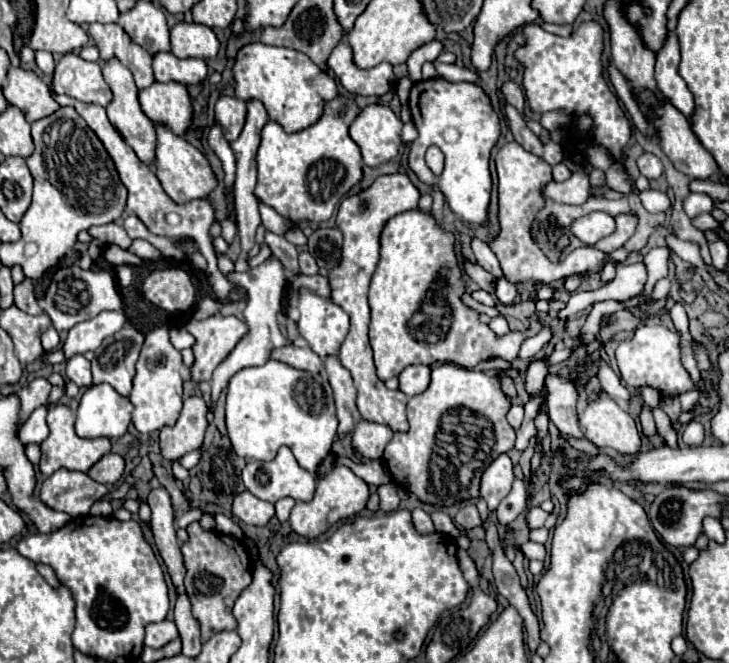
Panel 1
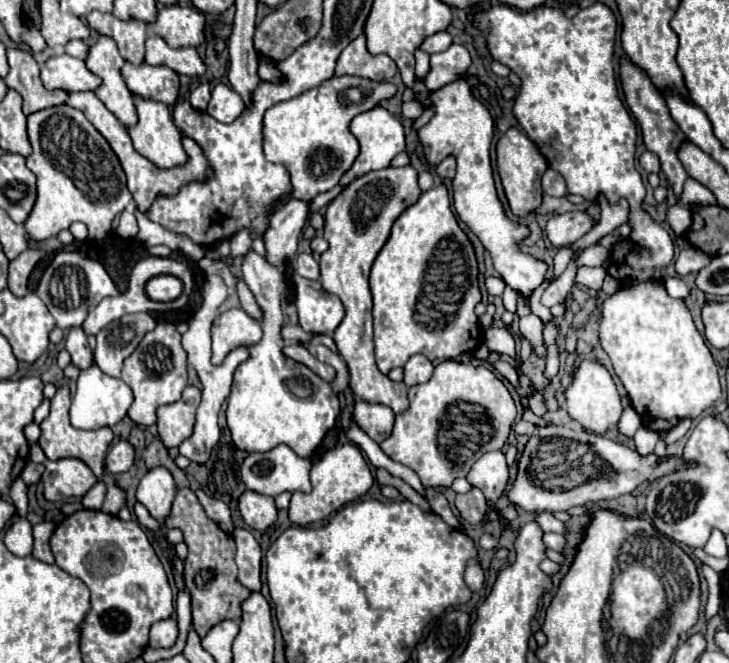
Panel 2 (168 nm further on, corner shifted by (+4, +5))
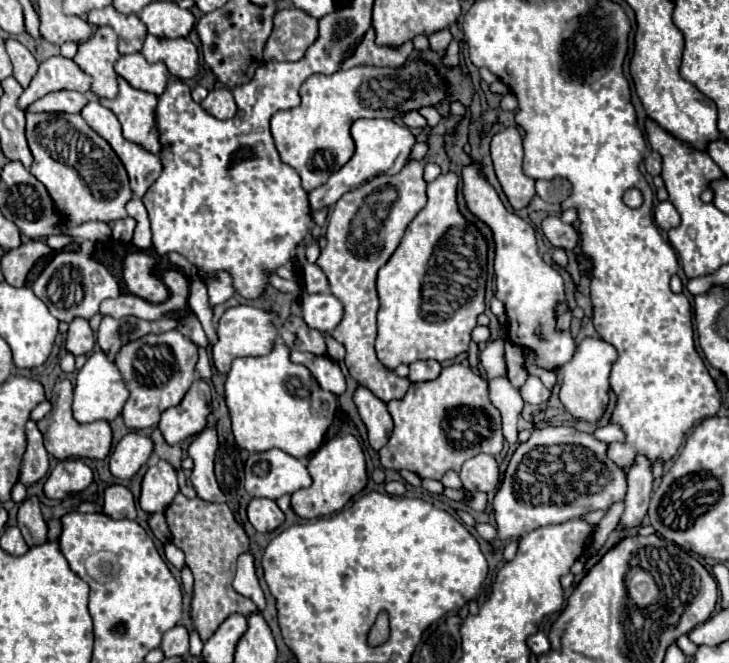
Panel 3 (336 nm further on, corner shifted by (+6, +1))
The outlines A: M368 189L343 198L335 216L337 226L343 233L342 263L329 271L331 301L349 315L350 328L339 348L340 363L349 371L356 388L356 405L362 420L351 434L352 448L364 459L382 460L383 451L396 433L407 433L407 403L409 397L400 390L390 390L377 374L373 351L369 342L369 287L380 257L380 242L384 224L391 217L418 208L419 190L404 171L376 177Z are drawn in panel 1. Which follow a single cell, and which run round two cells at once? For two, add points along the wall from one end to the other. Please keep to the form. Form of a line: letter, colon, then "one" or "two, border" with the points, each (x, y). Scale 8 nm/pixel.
A: two, border (363, 420), (385, 424), (394, 434)

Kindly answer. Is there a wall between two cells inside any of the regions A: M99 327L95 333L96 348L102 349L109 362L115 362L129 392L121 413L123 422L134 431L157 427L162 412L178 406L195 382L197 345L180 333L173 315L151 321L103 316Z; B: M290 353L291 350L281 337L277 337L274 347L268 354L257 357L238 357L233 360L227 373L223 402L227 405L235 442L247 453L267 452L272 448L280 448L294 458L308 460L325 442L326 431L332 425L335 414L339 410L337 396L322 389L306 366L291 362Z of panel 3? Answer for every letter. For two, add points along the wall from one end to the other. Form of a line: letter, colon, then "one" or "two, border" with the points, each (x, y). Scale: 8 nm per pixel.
A: two, border (177, 328), (161, 333), (147, 333), (130, 341), (115, 356), (115, 361)
B: one

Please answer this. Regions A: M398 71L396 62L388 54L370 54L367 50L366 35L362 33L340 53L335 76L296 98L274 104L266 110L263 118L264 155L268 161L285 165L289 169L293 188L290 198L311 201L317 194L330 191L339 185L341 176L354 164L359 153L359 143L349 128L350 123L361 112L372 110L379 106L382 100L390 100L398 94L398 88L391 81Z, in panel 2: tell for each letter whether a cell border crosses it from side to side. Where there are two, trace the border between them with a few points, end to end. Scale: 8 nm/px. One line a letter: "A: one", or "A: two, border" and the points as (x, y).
A: two, border (335, 75), (348, 73), (369, 79), (390, 81)

